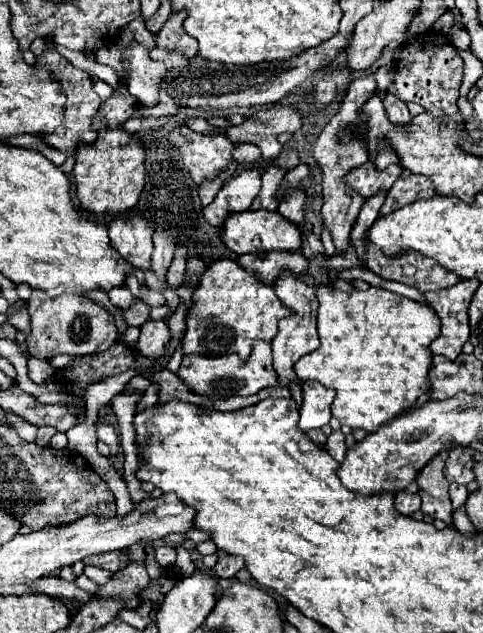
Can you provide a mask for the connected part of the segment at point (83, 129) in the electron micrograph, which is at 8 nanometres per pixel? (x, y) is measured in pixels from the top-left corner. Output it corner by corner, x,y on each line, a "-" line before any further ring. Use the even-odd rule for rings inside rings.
46,47
44,60
46,60
48,70
52,72
52,76
60,82
62,92
66,94
68,100
66,100
66,112
64,112
66,132
64,132
64,134
56,134
56,132
52,132
52,134
42,134
40,140
44,140
48,146
52,146
54,150
62,152
64,156
72,156
82,142
90,143
98,137
98,133
91,129
90,122
92,122
92,116
98,112
98,106
100,106
102,100
100,100
100,96
94,92
92,80
88,78
88,74
82,72
82,70
78,70
78,68
74,68
74,66
72,66
68,60
64,60
58,52
54,54
54,50
-
88,126
90,126
89,129

